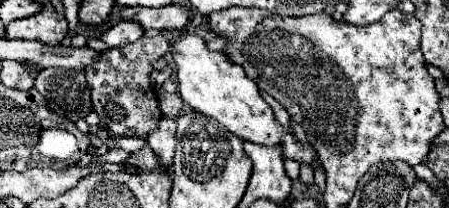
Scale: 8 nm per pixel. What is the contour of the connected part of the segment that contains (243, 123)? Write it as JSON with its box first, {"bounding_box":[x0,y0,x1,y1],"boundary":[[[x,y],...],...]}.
{"bounding_box":[171,33,315,163],"boundary":[[[195,33],[183,35],[171,45],[171,57],[175,63],[175,75],[179,81],[181,99],[189,103],[193,109],[217,119],[233,135],[245,141],[253,141],[259,145],[281,143],[285,159],[295,159],[299,163],[311,163],[315,159],[313,149],[303,147],[295,139],[295,135],[291,135],[275,121],[271,107],[261,99],[257,85],[243,73],[243,67],[231,65],[231,61],[227,61],[227,57],[223,57],[223,53],[219,51],[209,51],[203,37]]]}

